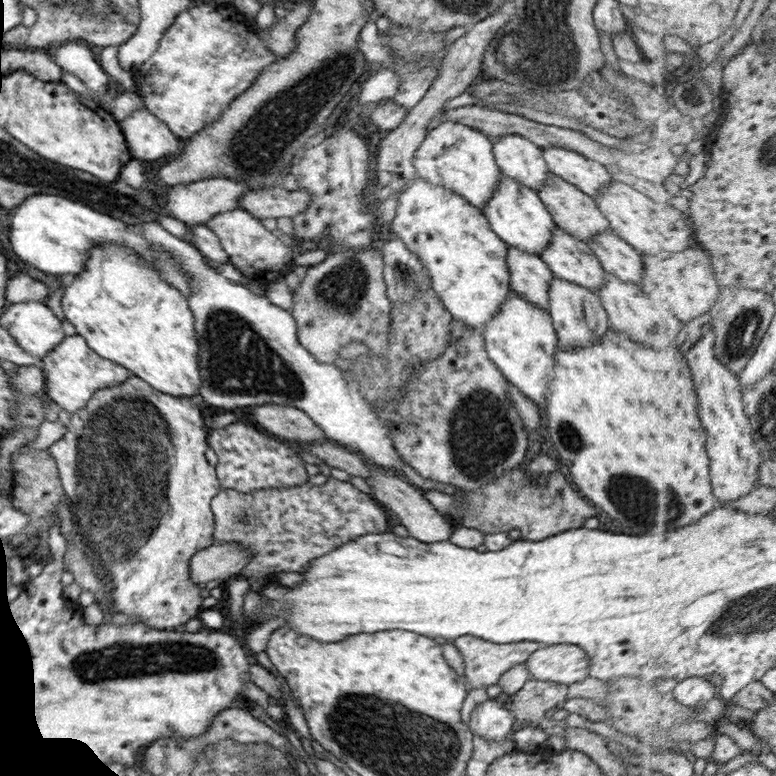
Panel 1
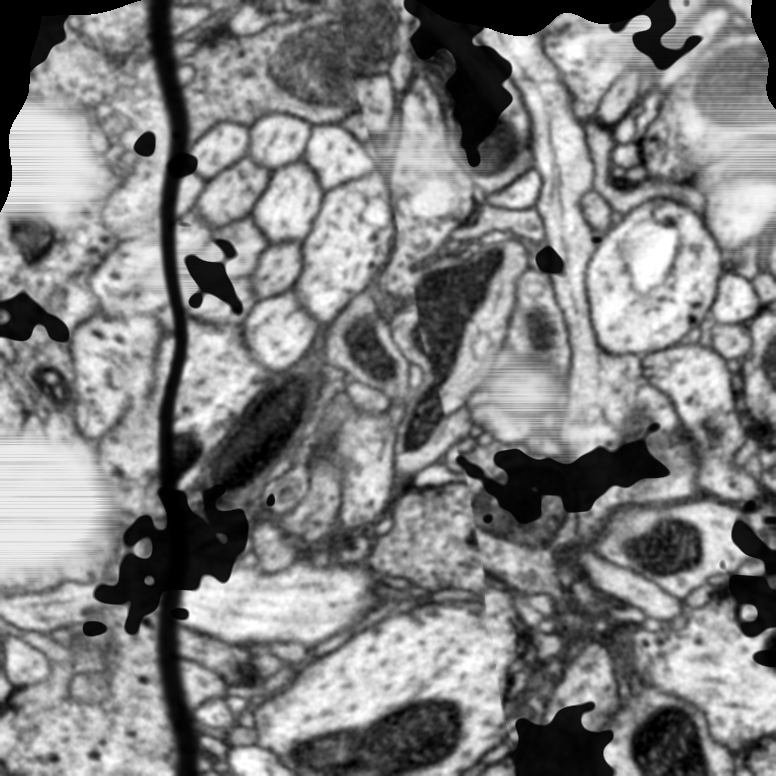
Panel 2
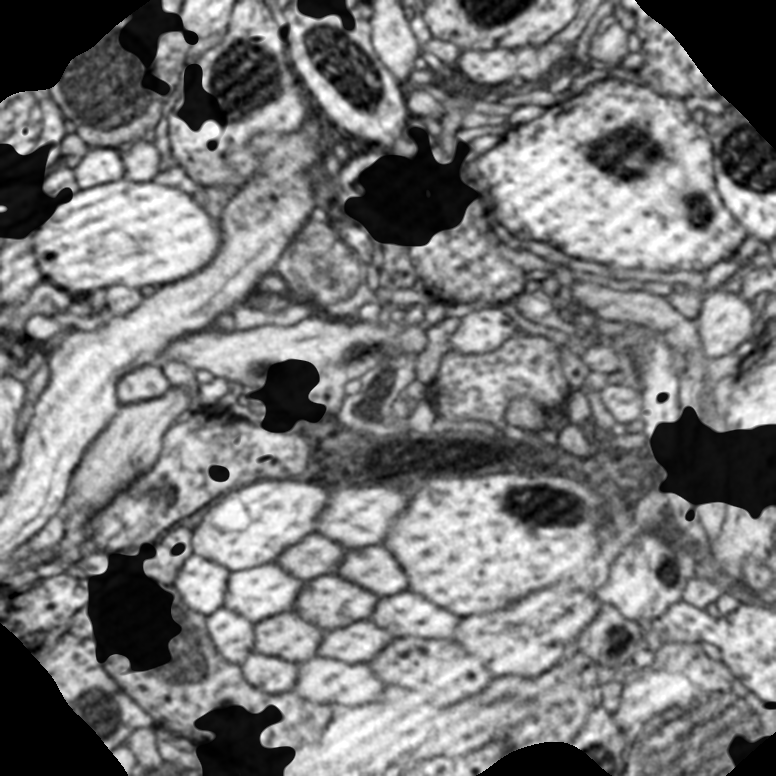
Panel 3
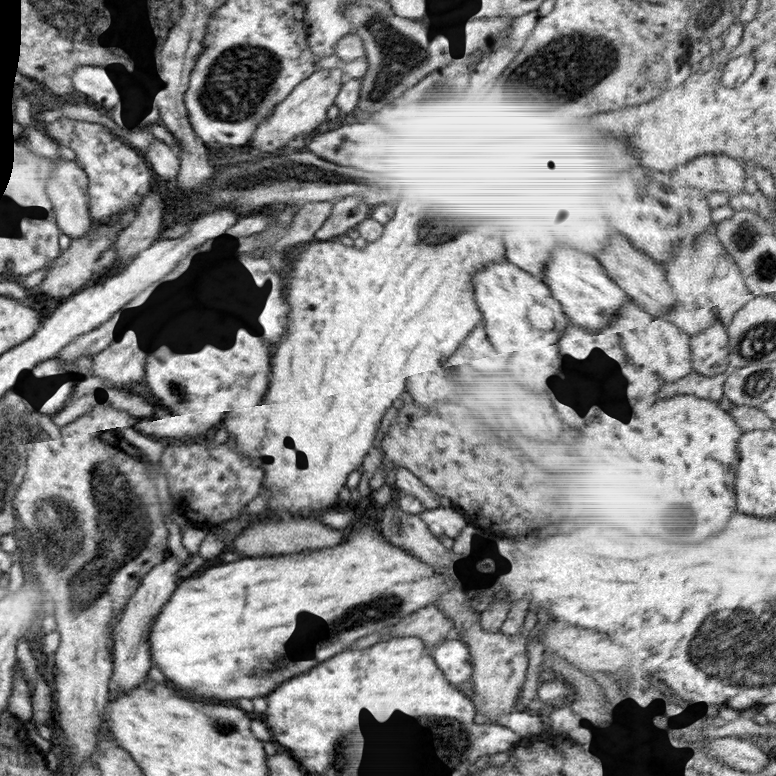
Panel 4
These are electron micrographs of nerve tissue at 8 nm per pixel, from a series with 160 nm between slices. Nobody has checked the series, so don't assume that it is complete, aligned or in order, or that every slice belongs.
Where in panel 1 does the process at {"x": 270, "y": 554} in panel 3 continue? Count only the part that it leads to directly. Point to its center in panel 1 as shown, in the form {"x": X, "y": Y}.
{"x": 466, "y": 266}

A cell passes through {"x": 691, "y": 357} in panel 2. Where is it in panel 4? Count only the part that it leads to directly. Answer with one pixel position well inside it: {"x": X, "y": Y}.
{"x": 120, "y": 362}

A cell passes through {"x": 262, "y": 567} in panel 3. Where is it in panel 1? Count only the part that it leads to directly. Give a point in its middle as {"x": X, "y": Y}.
{"x": 513, "y": 213}

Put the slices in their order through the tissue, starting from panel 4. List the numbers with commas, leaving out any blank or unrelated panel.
4, 1, 2, 3

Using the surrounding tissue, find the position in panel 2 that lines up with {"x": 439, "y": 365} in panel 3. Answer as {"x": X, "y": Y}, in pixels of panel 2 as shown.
{"x": 373, "y": 448}

